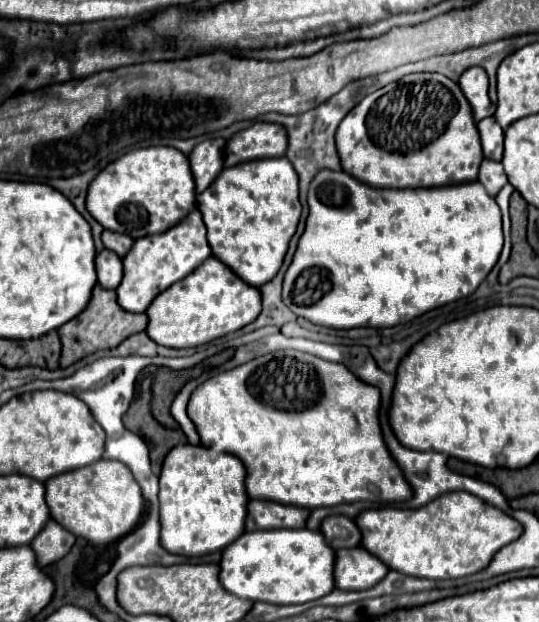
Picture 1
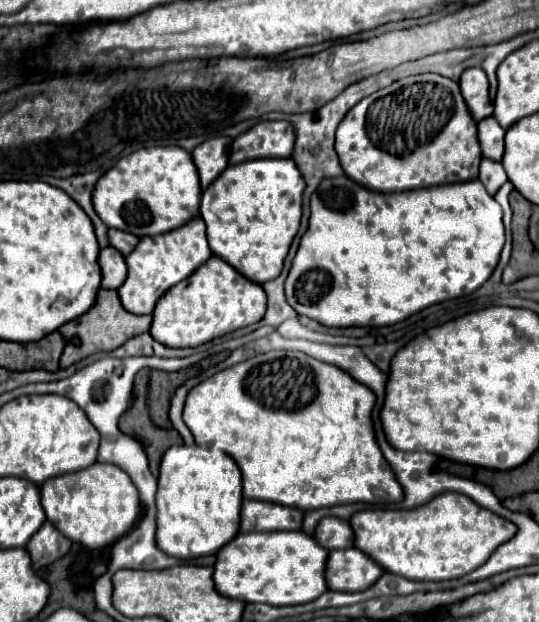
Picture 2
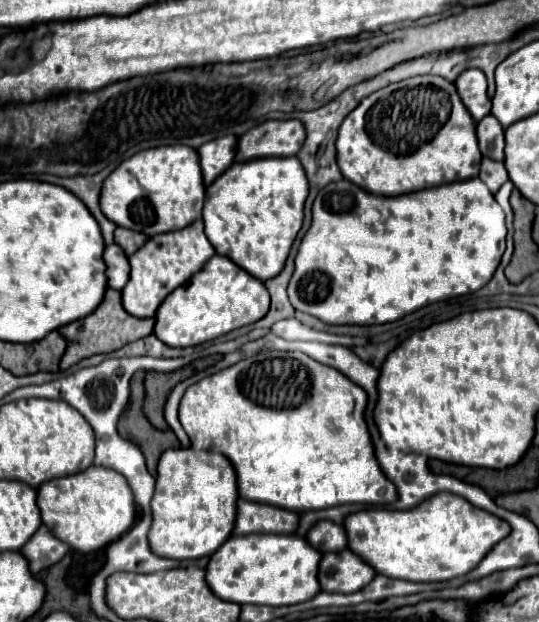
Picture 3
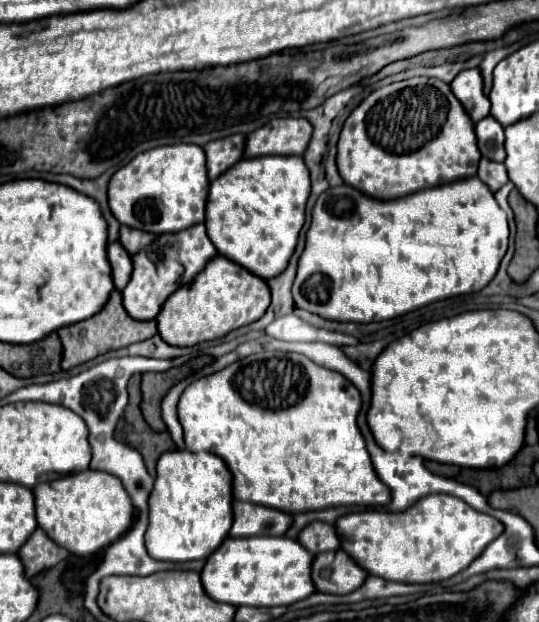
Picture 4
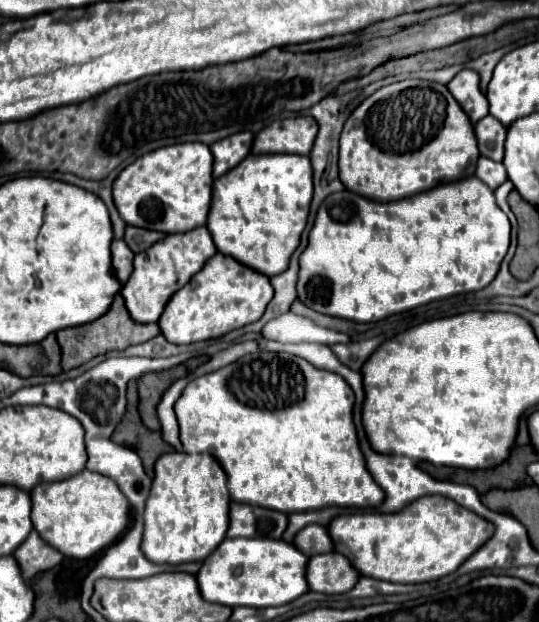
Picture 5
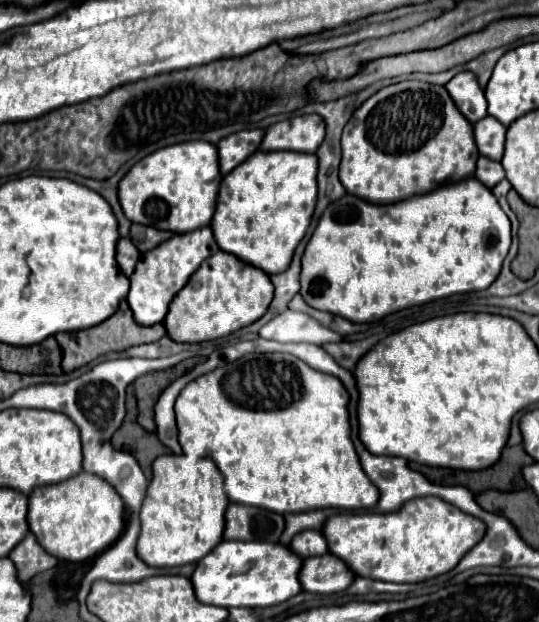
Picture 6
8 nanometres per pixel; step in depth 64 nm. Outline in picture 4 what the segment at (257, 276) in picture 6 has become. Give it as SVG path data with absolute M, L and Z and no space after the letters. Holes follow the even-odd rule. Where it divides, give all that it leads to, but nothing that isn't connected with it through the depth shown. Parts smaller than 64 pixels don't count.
M214 256L190 284L176 290L164 302L156 316L158 334L172 346L194 346L222 338L240 326L256 322L264 316L268 304L268 284L262 278L224 256Z

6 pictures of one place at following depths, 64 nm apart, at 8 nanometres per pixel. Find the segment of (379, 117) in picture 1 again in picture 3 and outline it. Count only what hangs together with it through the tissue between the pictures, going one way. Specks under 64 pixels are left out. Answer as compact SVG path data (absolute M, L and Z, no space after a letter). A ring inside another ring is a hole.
M414 76L366 96L340 124L336 150L342 176L366 192L380 196L400 196L414 190L476 178L482 160L476 140L476 120L462 104L454 82L444 80L442 76Z

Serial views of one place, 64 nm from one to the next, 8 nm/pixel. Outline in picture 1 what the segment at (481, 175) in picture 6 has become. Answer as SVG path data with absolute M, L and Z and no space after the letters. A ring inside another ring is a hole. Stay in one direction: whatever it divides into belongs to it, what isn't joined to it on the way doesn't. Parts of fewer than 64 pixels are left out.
M484 158L484 160L482 160L482 166L480 166L478 182L486 188L486 192L488 192L490 196L496 196L508 180L506 180L506 174L504 174L504 168L502 168L500 162Z

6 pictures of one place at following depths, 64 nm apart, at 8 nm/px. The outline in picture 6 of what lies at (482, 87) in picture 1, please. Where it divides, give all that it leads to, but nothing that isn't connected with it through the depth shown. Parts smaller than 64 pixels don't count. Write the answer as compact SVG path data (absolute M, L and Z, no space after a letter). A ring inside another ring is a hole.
M460 72L456 74L448 84L446 84L450 96L454 98L456 106L460 108L460 112L464 112L464 116L470 120L470 124L476 124L478 120L482 120L484 116L488 116L486 108L486 98L484 98L484 90L478 86L478 80L472 72Z

